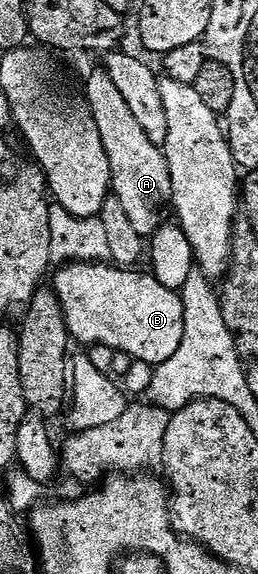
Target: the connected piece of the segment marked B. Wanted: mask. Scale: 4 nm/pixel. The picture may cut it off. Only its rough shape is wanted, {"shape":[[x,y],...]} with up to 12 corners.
{"shape":[[54,271],[67,331],[153,367],[185,336],[180,291],[154,274]]}

